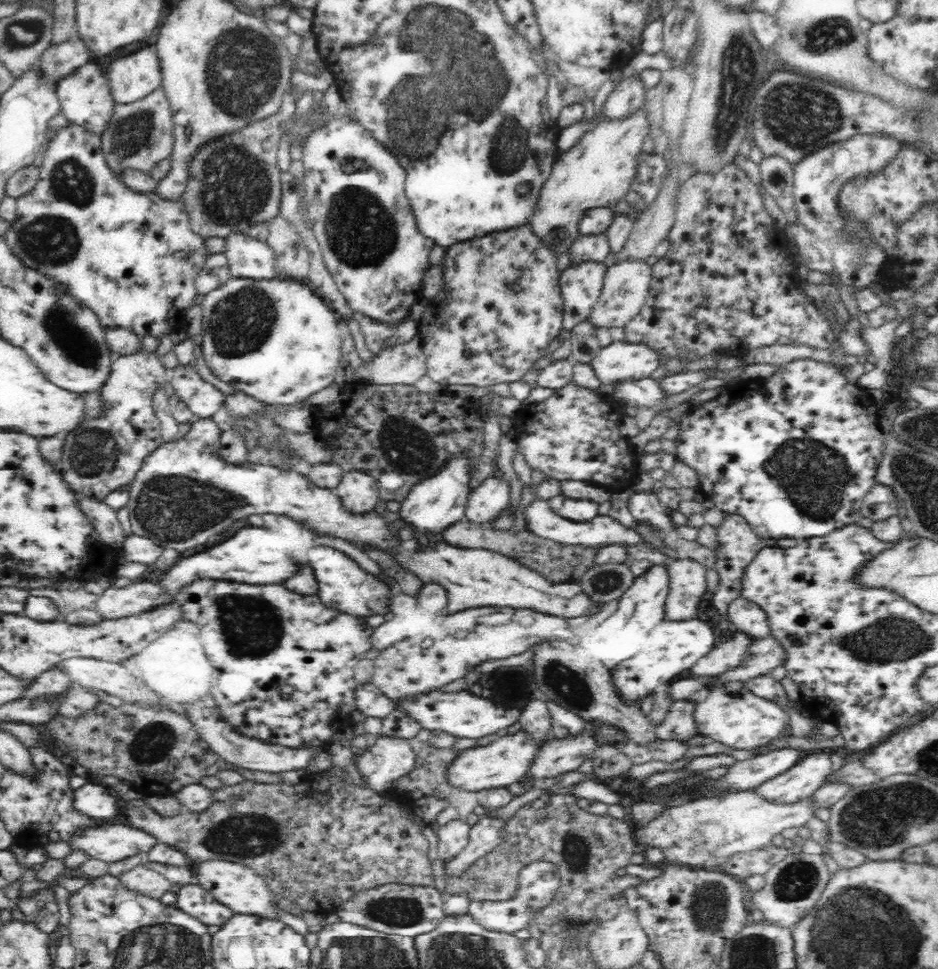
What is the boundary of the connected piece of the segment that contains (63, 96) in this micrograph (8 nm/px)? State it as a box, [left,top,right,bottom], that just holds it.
[58,59,116,136]

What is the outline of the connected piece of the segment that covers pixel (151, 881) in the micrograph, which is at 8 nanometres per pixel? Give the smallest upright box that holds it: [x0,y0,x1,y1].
[117,861,174,899]

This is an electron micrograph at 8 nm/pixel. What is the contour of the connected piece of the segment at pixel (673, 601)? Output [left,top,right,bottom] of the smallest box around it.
[664,559,710,620]

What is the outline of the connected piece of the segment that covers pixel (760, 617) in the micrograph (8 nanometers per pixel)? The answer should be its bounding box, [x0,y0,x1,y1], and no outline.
[726,596,770,639]

